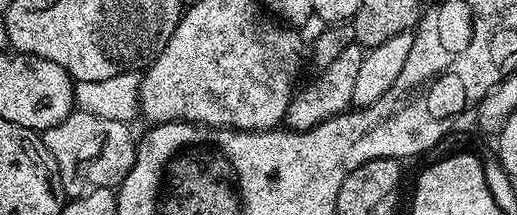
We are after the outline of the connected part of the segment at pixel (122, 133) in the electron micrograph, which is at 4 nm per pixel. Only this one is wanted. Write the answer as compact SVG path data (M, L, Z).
M76 109L61 124L42 131L45 148L49 148L59 169L57 181L62 193L78 196L96 186L118 187L135 163L137 138L131 135L131 128L126 122L105 120Z

